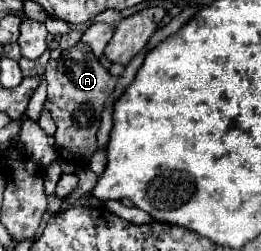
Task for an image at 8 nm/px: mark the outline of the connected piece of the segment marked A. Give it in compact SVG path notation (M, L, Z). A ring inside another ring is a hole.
M79 41L75 47L65 49L57 61L49 61L45 69L47 79L47 103L45 107L51 111L51 117L57 125L55 133L55 149L61 155L61 159L69 159L69 163L77 167L87 167L93 153L97 151L95 145L95 133L101 125L101 113L109 99L109 95L115 91L115 85L119 83L119 77L111 75L99 59L93 55L91 47L83 41Z

